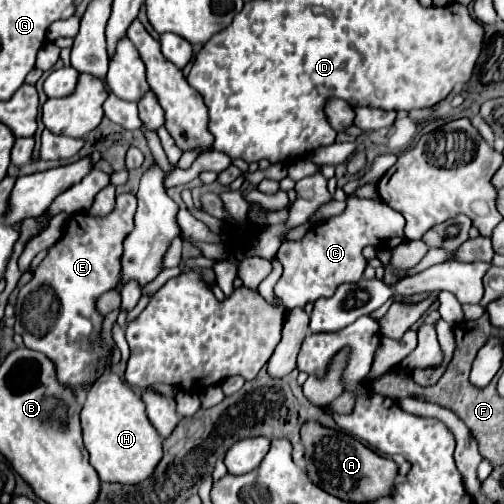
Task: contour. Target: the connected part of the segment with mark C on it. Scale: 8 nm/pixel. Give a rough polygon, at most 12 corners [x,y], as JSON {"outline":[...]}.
{"outline":[[380,198],[282,244],[274,294],[288,310],[358,282],[366,244],[402,244]]}

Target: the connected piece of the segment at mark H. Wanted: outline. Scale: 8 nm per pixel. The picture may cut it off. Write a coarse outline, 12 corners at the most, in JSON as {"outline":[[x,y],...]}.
{"outline":[[102,374],[82,408],[102,482],[140,484],[162,460],[142,398]]}

